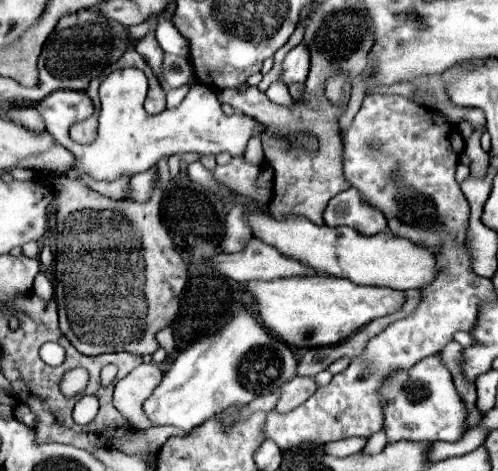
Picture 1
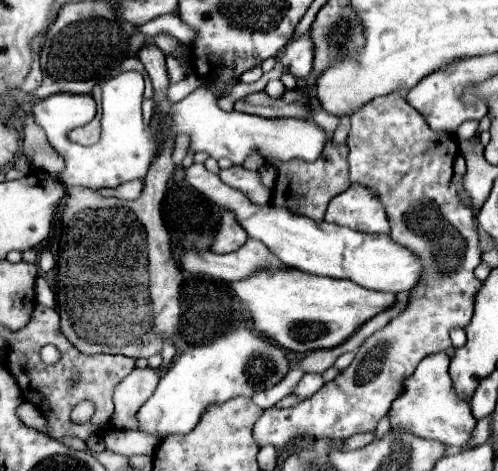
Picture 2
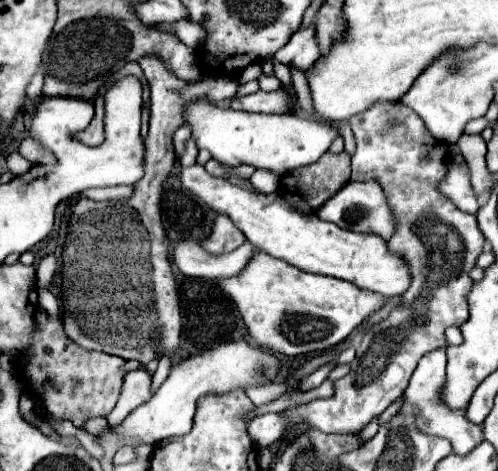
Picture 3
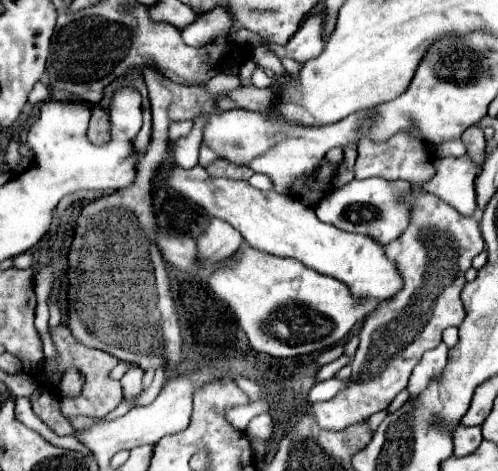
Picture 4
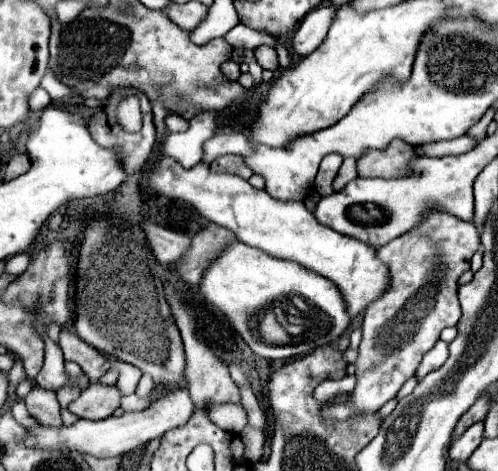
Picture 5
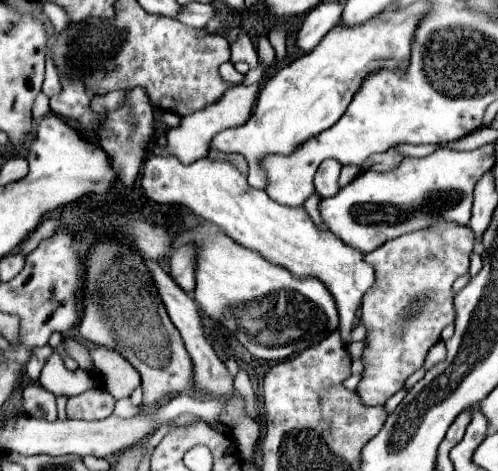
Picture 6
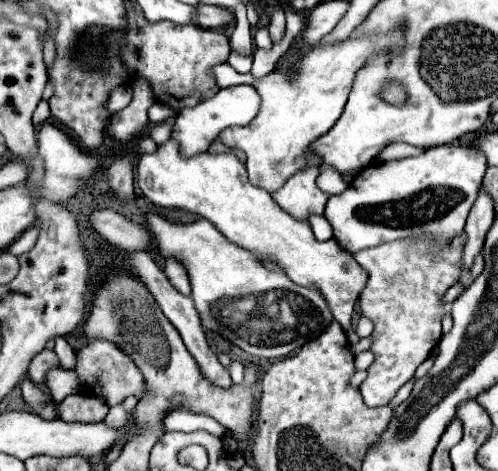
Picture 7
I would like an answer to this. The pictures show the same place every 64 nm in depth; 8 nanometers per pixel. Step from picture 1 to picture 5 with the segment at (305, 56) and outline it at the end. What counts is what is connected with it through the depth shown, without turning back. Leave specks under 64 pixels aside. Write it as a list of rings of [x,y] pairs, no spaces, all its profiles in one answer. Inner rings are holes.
[[[318,6],[314,8],[312,12],[308,12],[308,16],[304,16],[300,28],[296,30],[294,34],[294,50],[300,54],[300,56],[308,56],[310,52],[314,52],[320,42],[324,40],[324,36],[328,34],[328,28],[332,24],[336,16],[336,8],[334,6]],[[238,23],[224,38],[233,49],[248,48],[254,50],[263,44],[268,44],[273,48],[276,45],[276,39],[274,37],[255,31],[242,23]]]

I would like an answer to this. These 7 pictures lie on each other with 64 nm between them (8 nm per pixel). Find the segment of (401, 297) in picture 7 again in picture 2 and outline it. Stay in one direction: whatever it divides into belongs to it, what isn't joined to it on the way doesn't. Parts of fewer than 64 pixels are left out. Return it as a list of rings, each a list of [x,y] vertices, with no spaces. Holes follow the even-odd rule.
[[[388,94],[380,96],[376,100],[370,100],[364,108],[352,114],[352,128],[350,128],[350,180],[358,182],[362,186],[370,186],[378,192],[388,220],[392,234],[390,238],[408,248],[412,254],[416,254],[422,262],[422,276],[416,282],[416,286],[410,290],[408,306],[392,318],[382,330],[374,332],[364,340],[364,344],[358,348],[354,362],[342,370],[332,382],[324,384],[314,396],[306,398],[294,408],[278,410],[268,408],[264,414],[256,420],[252,434],[256,444],[262,446],[286,446],[296,436],[326,436],[326,438],[350,438],[358,432],[374,430],[378,420],[388,414],[392,402],[402,392],[404,380],[412,376],[418,362],[434,352],[446,352],[450,348],[450,336],[448,332],[452,328],[464,328],[474,312],[474,294],[482,286],[482,282],[474,276],[474,268],[480,264],[480,230],[476,226],[474,212],[460,204],[458,196],[450,190],[452,180],[452,164],[458,154],[456,136],[452,134],[438,134],[428,128],[426,120],[404,100],[400,94]]]

